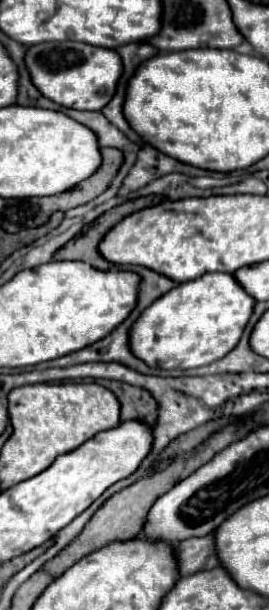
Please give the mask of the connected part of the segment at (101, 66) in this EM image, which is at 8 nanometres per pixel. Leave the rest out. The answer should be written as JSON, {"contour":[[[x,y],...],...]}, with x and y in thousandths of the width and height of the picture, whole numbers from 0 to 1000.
{"contour":[[[190,67],[115,74],[93,84],[93,107],[115,123],[115,136],[160,159],[227,175],[294,182],[383,179],[420,159],[435,130],[450,126],[450,93],[420,80],[346,77],[286,67]]]}

